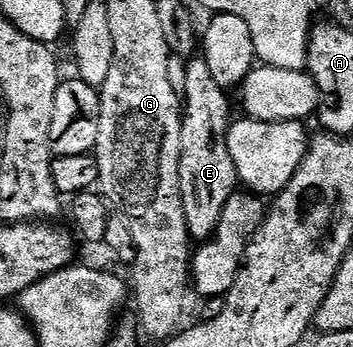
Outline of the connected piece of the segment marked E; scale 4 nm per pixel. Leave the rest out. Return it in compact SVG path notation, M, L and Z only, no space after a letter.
M197 54L187 60L179 189L182 192L188 235L194 241L197 239L197 242L204 242L213 235L227 200L236 192L239 184L227 144L227 133L231 125L227 96L226 89L215 81L204 55Z

